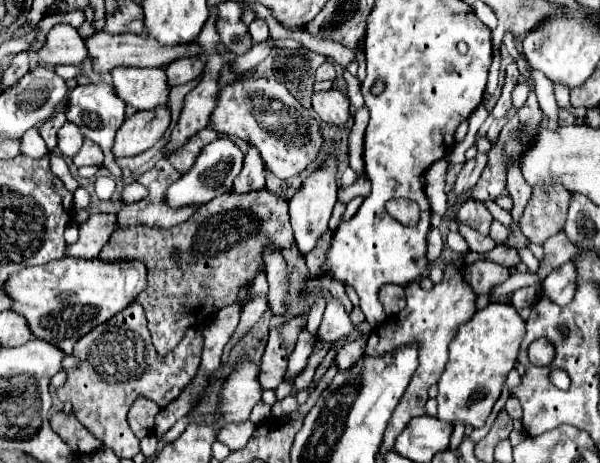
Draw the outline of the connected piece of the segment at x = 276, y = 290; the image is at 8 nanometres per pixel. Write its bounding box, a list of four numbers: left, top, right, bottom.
[264,252,286,314]

